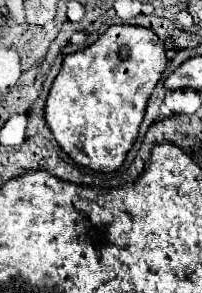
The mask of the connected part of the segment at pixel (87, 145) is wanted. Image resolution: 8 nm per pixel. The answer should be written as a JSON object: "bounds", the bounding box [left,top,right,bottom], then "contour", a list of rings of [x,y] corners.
{"bounds":[46,24,168,172],"contour":[[[114,24],[94,44],[62,62],[46,100],[46,122],[60,148],[78,164],[112,172],[122,166],[136,142],[146,102],[168,60],[162,40],[144,26]]]}

